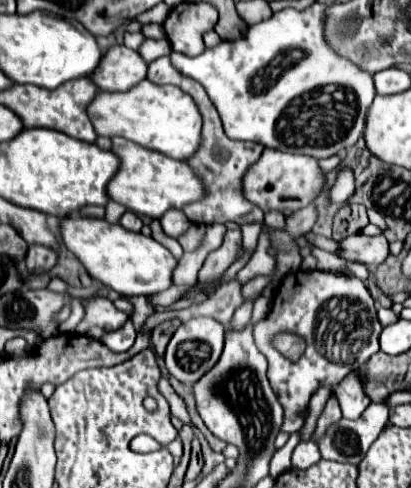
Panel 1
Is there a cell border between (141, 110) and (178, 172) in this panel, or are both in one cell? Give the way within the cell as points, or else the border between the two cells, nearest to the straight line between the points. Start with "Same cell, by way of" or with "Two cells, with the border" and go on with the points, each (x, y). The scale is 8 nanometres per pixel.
Two cells, with the border (111, 138), (116, 136), (124, 137), (145, 149), (158, 151), (163, 155), (167, 155), (167, 157), (171, 157), (171, 159), (185, 162)

